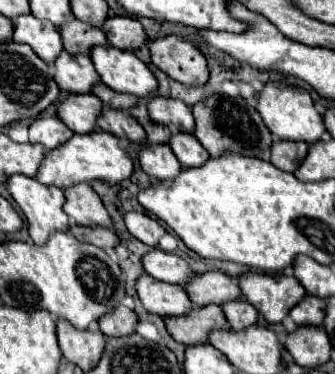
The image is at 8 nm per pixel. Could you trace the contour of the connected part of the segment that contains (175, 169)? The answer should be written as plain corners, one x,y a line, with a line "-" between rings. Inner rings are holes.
146,145
140,151
140,165
150,177
158,181
176,179
182,173
182,165
172,153
170,145

